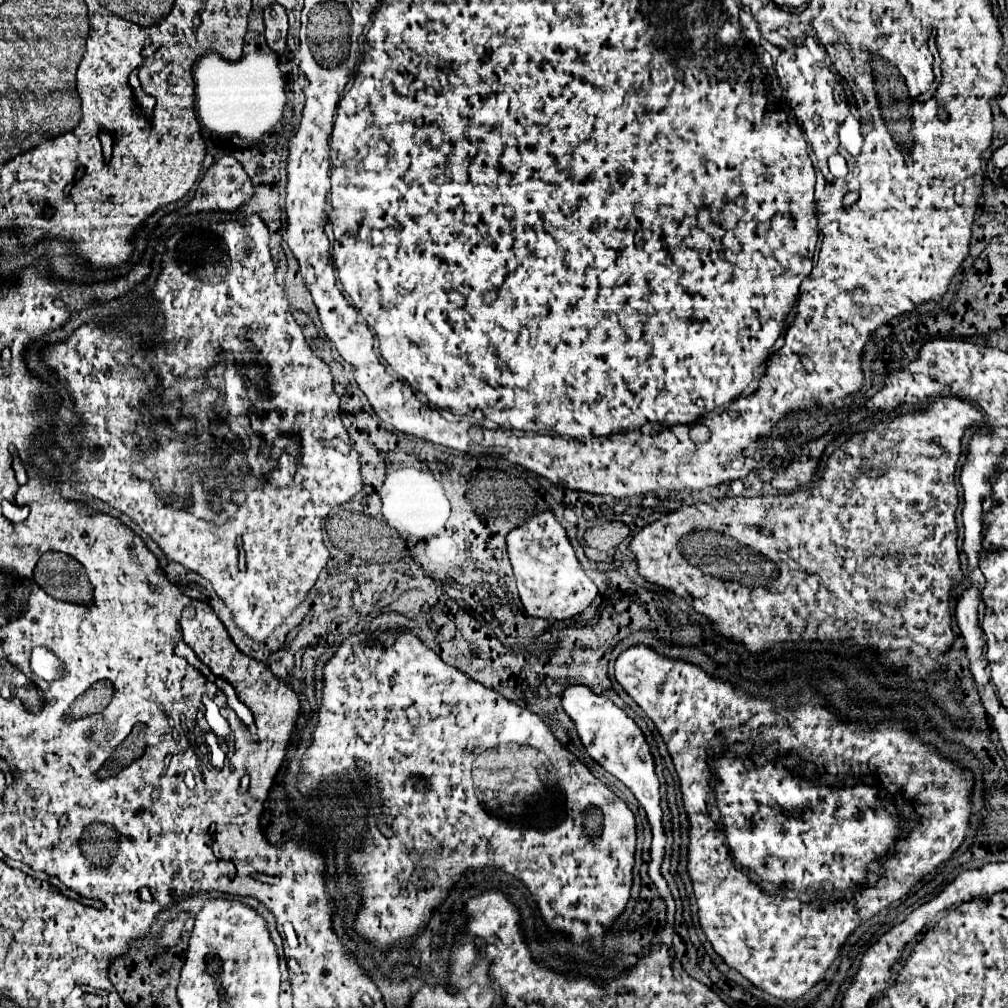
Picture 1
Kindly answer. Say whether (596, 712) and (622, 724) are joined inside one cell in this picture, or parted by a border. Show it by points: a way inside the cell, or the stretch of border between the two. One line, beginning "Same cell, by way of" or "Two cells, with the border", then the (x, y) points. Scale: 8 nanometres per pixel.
Same cell, by way of (609, 714)

